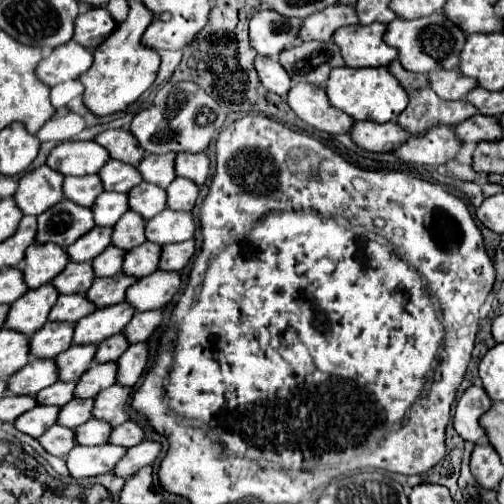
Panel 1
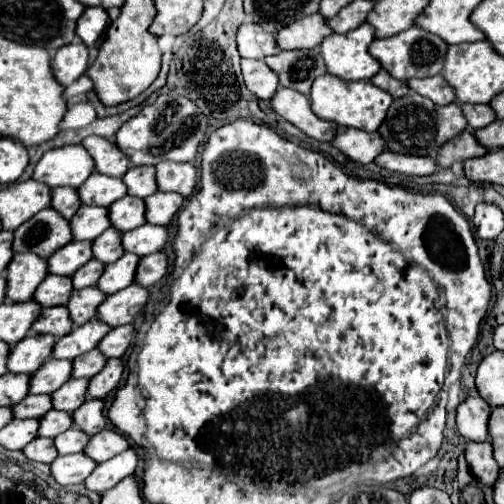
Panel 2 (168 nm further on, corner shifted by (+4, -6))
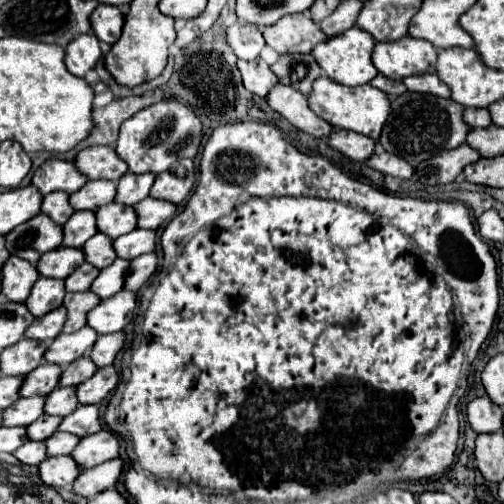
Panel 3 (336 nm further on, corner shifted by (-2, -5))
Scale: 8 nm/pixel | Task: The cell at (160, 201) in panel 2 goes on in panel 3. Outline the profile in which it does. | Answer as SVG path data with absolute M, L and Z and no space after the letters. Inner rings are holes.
M144 198L142 202L138 202L138 206L134 206L134 210L138 214L138 228L156 230L158 226L162 226L164 222L176 216L178 206L172 202L156 200L156 198Z

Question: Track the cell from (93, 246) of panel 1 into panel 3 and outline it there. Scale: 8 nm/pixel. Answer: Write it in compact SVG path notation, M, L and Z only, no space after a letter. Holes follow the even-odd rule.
M60 246L52 252L42 254L36 268L46 278L68 278L80 264L86 262L86 256L82 254L82 248L66 248Z

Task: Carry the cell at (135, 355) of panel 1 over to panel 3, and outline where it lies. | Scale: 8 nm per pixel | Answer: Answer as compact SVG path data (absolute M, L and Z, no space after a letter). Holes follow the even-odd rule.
M114 366L100 368L92 378L78 384L78 402L80 404L100 404L110 390L118 384L118 372Z

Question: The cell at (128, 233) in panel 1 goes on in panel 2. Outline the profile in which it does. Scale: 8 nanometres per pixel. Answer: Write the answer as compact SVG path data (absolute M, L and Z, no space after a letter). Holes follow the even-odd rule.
M112 227L104 231L104 235L100 235L96 241L92 241L92 255L104 265L116 261L122 253L124 249L120 247L120 233L112 231Z

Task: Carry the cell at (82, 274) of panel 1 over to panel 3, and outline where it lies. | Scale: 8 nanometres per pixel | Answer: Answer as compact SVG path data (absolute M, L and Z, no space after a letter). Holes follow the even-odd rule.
M42 276L32 286L32 292L26 300L26 306L38 318L38 316L44 316L50 310L56 310L58 306L62 306L64 294L66 294L64 280L58 280L58 278L52 280L52 278Z

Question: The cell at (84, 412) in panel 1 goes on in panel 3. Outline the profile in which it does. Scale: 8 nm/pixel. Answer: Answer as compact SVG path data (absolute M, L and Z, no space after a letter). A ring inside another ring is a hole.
M44 414L42 418L38 418L38 422L32 422L28 426L28 438L32 438L32 440L46 440L46 438L50 438L58 430L60 422L62 420L58 416Z

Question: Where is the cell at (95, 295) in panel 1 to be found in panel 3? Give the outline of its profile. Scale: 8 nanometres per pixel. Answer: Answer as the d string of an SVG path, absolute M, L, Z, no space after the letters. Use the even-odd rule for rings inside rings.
M78 292L78 294L66 294L64 306L68 310L68 320L64 324L64 332L76 332L82 326L86 326L86 314L100 302L100 298L92 292Z

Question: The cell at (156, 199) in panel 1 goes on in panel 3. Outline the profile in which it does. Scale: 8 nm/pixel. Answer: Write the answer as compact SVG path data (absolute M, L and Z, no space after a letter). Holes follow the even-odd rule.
M112 202L98 208L96 220L98 220L100 232L108 234L110 238L118 238L136 228L138 216L134 214L132 206L120 206L118 202Z

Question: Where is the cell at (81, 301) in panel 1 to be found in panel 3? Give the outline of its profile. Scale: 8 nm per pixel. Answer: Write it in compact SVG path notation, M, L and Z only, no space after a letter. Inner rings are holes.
M60 306L60 308L52 310L50 314L44 314L42 318L36 318L32 322L32 326L26 330L26 338L52 342L62 332L64 324L66 324L66 308Z

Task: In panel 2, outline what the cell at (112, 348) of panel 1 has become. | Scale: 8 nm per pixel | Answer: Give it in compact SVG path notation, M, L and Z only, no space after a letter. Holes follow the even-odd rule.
M92 349L72 361L72 379L90 379L98 371L102 371L106 359L98 353L98 349Z

